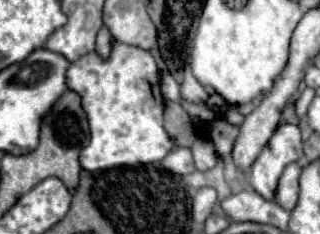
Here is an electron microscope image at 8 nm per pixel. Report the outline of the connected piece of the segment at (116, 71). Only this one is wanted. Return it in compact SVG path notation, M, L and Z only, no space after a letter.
M113 40L111 54L107 58L101 58L97 52L85 54L77 62L71 62L65 80L67 80L67 88L75 90L83 98L83 108L87 110L87 118L91 126L91 142L81 150L79 156L81 168L95 172L95 170L109 170L119 166L161 162L175 148L175 140L163 128L163 96L159 90L159 72L153 56L147 50L139 50L135 46L127 46Z

